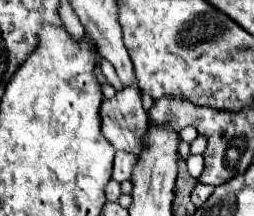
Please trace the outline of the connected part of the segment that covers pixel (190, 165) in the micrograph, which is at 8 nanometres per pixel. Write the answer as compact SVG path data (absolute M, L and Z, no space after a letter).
M200 154L191 155L189 158L191 159L186 161L188 171L192 177L197 179L203 172L204 158Z

